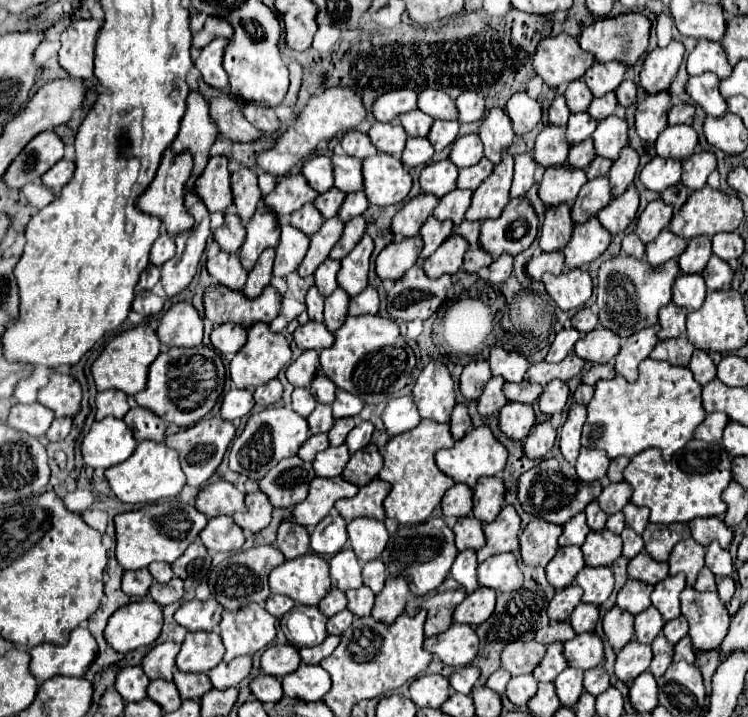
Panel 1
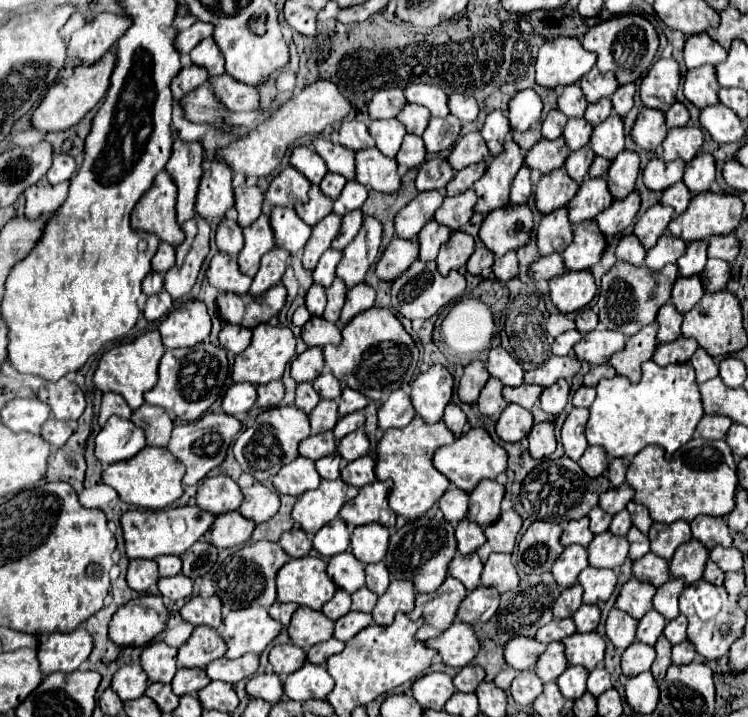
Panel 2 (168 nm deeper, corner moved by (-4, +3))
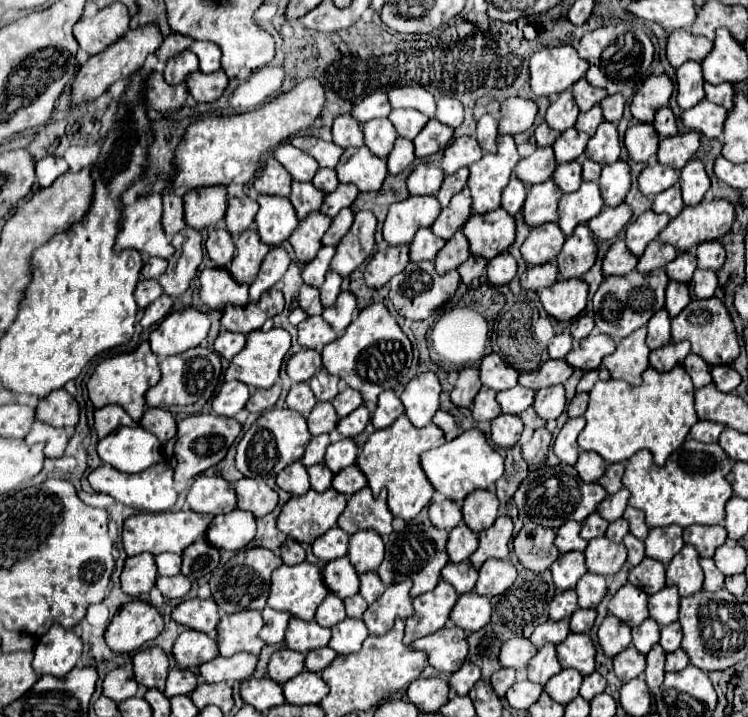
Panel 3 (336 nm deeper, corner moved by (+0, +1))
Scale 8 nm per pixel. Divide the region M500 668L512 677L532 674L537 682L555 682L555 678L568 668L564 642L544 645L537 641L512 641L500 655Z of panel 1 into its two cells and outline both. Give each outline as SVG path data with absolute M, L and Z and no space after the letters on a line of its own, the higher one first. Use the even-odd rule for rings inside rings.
M512 641L500 655L500 668L512 677L533 674L546 653L546 645L537 641Z
M554 642L546 646L543 660L533 670L537 682L555 682L555 678L568 668L564 654L564 642Z

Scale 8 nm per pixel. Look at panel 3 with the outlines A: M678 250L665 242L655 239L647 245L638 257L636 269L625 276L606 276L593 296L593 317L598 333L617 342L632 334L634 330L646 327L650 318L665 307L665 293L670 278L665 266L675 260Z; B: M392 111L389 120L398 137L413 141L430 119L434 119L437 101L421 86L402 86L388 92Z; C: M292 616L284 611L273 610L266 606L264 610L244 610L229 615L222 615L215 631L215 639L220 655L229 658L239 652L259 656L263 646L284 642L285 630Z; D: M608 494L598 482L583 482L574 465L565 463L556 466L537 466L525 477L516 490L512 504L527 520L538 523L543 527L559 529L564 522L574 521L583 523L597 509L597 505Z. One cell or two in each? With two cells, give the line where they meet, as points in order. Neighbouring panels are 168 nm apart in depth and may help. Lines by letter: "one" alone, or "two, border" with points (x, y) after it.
A: two, border (636, 269), (641, 273), (648, 273), (658, 267), (664, 269)
B: two, border (392, 109), (417, 109), (430, 118)
C: two, border (262, 611), (263, 625), (258, 631), (258, 635), (266, 643)
D: one

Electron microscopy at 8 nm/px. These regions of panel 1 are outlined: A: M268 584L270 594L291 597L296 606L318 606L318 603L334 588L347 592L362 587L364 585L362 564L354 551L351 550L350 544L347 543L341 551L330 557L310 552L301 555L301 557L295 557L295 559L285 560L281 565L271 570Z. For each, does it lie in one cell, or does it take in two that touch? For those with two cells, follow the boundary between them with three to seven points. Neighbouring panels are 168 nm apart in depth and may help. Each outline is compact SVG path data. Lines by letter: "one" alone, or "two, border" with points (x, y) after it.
A: two, border (329, 557), (327, 560), (328, 571), (334, 587)

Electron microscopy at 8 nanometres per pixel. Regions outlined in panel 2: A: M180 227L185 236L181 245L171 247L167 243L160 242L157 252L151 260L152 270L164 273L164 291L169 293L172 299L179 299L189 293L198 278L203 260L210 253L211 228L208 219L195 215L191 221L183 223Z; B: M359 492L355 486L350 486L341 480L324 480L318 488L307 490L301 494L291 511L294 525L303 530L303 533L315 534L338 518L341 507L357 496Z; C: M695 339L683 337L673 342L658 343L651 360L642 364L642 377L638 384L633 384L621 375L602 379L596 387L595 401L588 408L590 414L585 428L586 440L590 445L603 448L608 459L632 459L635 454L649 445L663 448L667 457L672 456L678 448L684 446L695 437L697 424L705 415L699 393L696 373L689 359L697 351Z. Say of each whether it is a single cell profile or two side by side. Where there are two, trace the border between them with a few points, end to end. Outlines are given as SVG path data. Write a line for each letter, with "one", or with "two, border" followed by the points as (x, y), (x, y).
A: two, border (176, 247), (175, 263), (163, 272)
B: one
C: two, border (651, 359), (661, 366), (688, 361)

